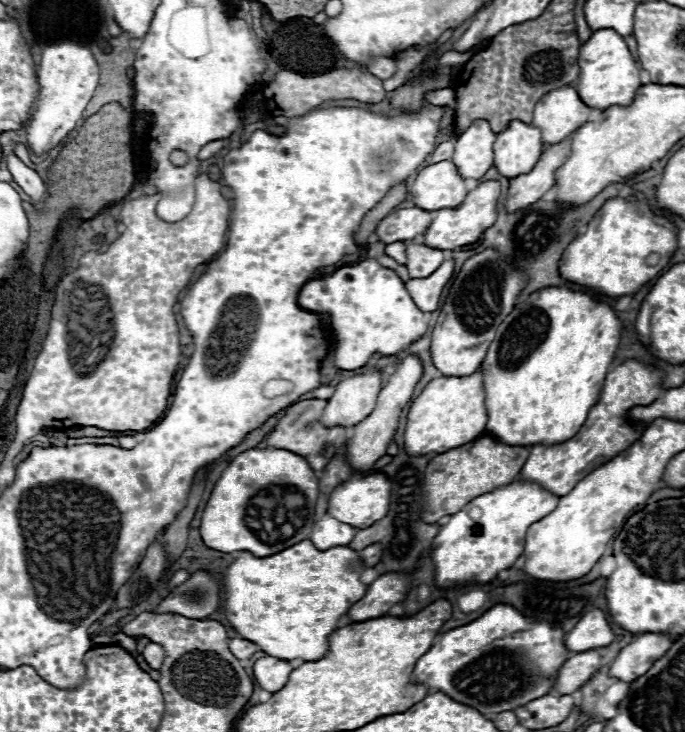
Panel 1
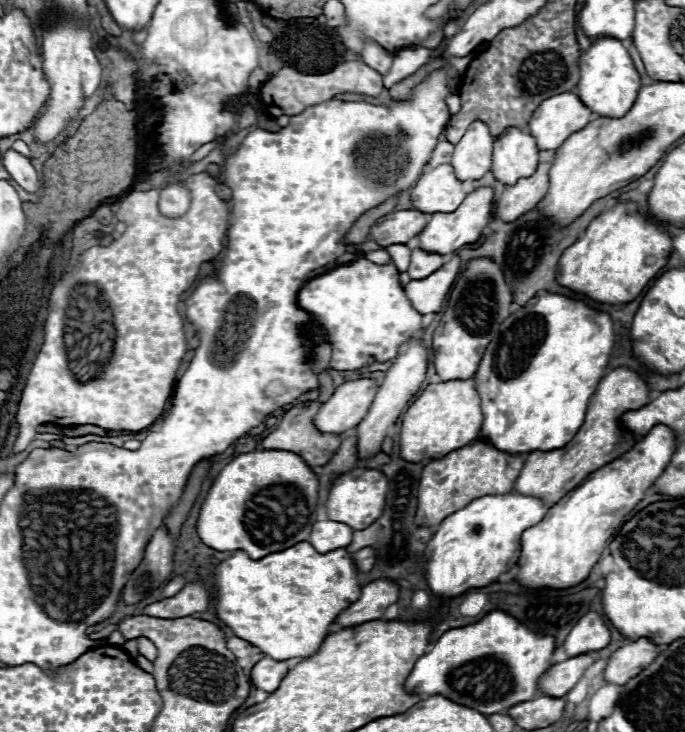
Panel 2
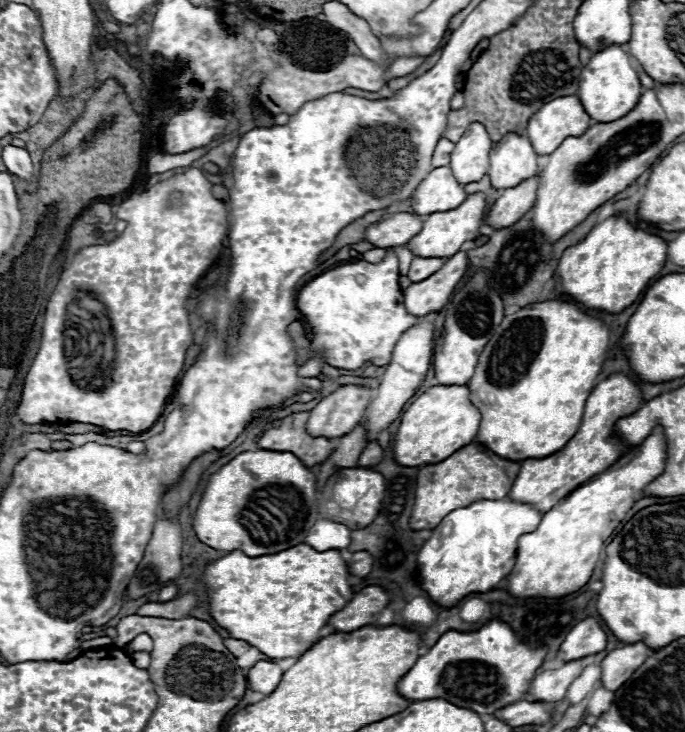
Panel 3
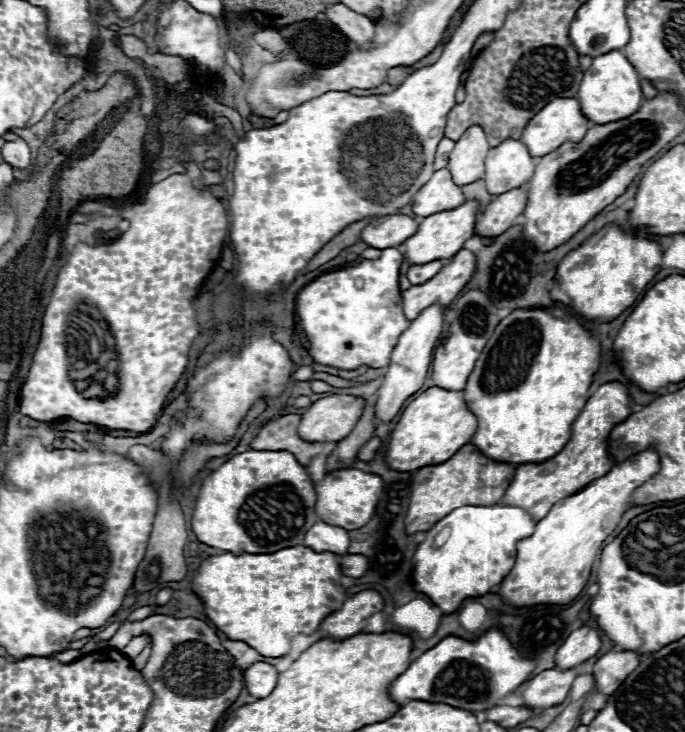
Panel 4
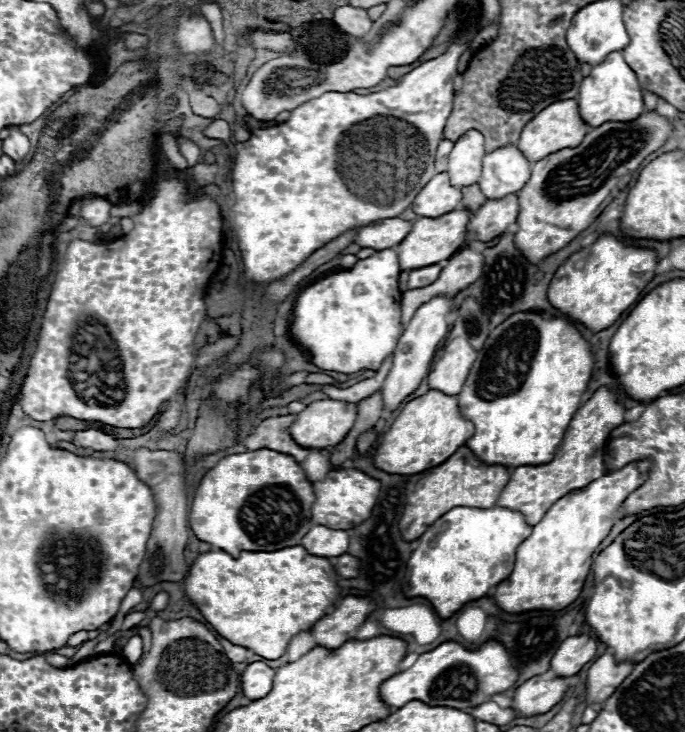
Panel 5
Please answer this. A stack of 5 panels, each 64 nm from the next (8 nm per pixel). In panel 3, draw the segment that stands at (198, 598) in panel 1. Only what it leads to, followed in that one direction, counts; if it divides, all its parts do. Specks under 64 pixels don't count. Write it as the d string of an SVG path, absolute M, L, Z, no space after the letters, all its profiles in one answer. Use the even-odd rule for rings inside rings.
M186 594L182 598L176 598L172 602L150 602L136 610L136 616L160 616L160 618L172 618L180 620L188 616L188 612L196 606L198 598L194 594Z

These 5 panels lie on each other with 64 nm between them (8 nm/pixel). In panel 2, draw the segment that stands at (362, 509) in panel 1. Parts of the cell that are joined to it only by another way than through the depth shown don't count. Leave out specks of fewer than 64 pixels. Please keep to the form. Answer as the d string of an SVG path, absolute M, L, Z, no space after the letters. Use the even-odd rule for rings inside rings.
M354 468L346 474L340 474L332 482L326 500L326 514L328 518L334 518L336 522L344 522L354 530L364 530L366 526L370 526L380 518L386 504L386 492L388 492L388 482L382 472L368 468Z

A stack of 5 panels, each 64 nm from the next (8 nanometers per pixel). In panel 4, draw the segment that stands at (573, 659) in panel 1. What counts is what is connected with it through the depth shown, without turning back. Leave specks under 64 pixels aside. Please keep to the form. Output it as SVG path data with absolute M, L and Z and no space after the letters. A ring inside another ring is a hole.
M544 670L530 678L524 688L520 690L522 706L534 706L534 710L552 708L568 696L568 690L578 676L578 670Z

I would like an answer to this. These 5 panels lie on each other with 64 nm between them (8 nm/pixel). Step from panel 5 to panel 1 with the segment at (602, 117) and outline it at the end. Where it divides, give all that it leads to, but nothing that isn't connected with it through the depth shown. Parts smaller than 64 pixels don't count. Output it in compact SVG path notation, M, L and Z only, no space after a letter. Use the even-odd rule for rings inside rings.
M614 30L592 32L590 40L584 46L580 46L578 66L580 66L580 78L576 90L582 102L586 102L590 108L608 110L610 106L630 106L638 86L642 86L640 68L634 62L624 38Z

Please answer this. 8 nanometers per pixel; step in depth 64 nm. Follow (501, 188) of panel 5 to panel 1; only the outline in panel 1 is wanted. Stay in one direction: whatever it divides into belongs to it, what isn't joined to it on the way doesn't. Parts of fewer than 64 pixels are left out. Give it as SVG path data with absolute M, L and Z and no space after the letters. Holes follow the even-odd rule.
M510 122L494 142L494 166L502 176L516 178L534 168L542 148L538 128L524 122Z

